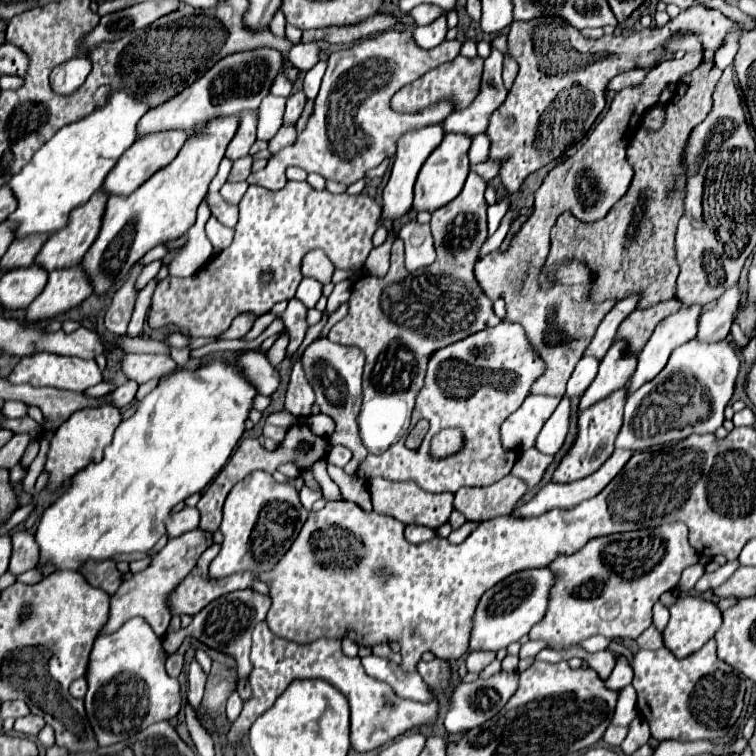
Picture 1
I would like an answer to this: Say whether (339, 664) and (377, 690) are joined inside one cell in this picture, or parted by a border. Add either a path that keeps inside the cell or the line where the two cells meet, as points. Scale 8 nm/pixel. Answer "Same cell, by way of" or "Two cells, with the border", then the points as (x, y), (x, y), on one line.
Same cell, by way of (351, 673)

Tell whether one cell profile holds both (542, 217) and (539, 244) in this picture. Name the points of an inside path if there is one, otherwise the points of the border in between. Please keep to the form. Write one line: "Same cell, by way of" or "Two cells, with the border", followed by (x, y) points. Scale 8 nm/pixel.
Same cell, by way of (539, 231)

